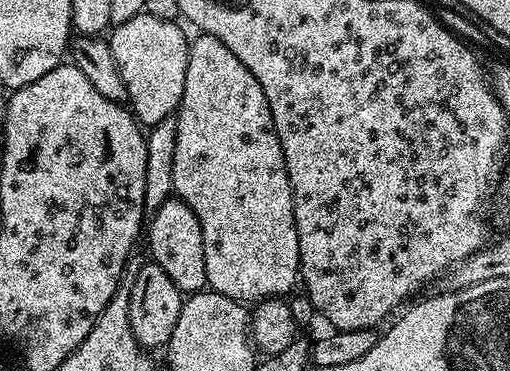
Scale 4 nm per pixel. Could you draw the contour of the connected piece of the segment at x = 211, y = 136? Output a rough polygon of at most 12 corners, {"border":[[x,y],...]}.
{"border":[[188,44],[173,192],[206,284],[293,294],[298,229],[262,85]]}

